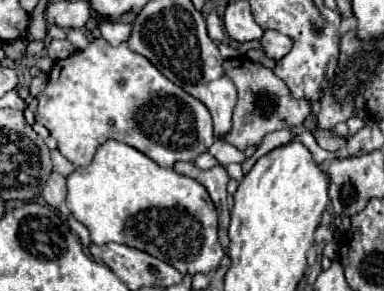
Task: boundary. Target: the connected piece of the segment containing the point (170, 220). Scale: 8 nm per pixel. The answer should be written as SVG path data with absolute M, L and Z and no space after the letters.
M107 140L97 148L97 154L89 166L77 168L67 178L67 208L71 214L83 222L95 244L127 244L147 254L171 264L181 274L211 274L217 270L221 258L225 256L217 240L217 210L205 186L197 180L177 174L173 168L163 168L149 156L133 146L117 140Z

